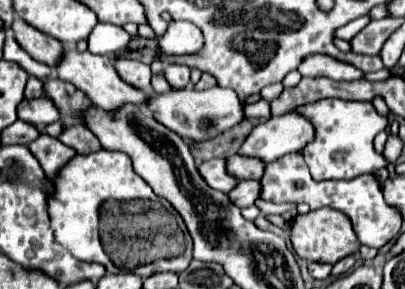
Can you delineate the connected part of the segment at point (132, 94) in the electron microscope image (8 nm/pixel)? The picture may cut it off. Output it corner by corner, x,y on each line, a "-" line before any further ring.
63,50
57,66
55,66
57,78
63,78
63,82
71,82
75,88
83,90
91,102
101,110
117,110
117,106
123,106
127,102
133,102
137,106
145,104
147,94
141,90
135,90
127,82
123,82
113,66
111,56
95,56
89,50
77,52
77,50

